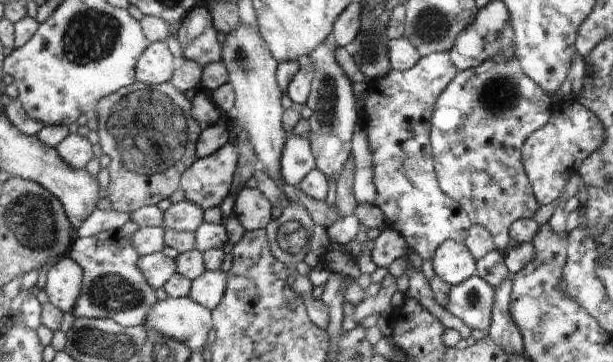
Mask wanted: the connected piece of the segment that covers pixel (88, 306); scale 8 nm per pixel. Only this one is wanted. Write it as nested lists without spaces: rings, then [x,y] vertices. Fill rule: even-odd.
[[[116,229],[102,231],[91,237],[77,237],[68,256],[83,268],[82,294],[72,312],[75,317],[112,319],[124,327],[146,324],[147,314],[158,300],[156,290],[140,272],[140,256],[131,243],[131,236]]]

